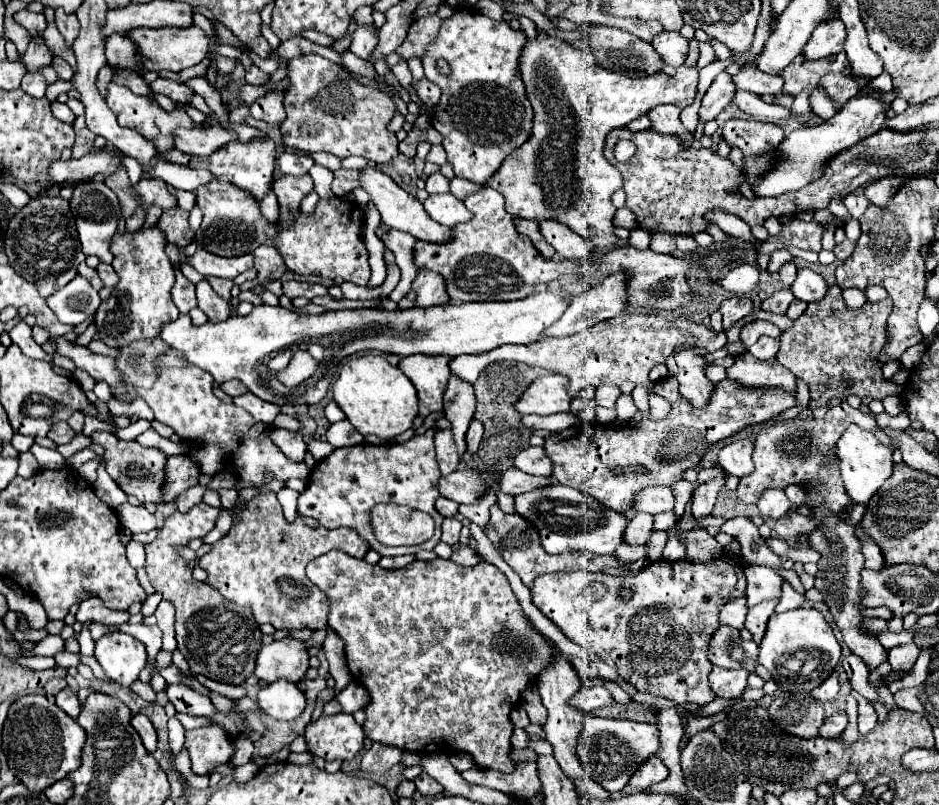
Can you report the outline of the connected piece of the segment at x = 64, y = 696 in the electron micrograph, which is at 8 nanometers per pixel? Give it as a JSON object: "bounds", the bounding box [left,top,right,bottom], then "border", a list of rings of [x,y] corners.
{"bounds":[55,687,81,717],"border":[[[65,687],[63,691],[59,691],[57,695],[55,695],[55,701],[57,701],[57,707],[61,707],[69,717],[77,717],[79,715],[79,711],[81,711],[81,703],[79,703],[79,699],[77,699],[77,695],[69,689],[69,687]]]}

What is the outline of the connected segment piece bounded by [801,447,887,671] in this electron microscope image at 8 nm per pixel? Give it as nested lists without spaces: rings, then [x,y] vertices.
[[[835,447],[827,453],[827,459],[823,459],[823,471],[819,471],[819,479],[823,479],[827,483],[827,487],[823,487],[823,491],[817,491],[817,493],[813,491],[813,487],[803,487],[805,503],[801,505],[811,511],[809,519],[817,523],[815,529],[809,533],[811,547],[821,555],[821,559],[817,563],[819,571],[815,575],[815,589],[819,589],[823,593],[825,603],[833,615],[833,621],[839,627],[839,631],[843,633],[843,641],[849,647],[849,651],[853,655],[861,657],[867,663],[867,667],[873,671],[883,661],[887,661],[887,651],[883,649],[883,645],[877,641],[875,635],[867,633],[861,627],[861,623],[867,619],[867,615],[863,613],[867,607],[863,605],[865,591],[861,585],[861,571],[865,569],[865,557],[861,553],[857,525],[843,519],[843,513],[847,513],[853,507],[853,501],[847,495],[843,481],[841,481],[839,457],[835,455]]]

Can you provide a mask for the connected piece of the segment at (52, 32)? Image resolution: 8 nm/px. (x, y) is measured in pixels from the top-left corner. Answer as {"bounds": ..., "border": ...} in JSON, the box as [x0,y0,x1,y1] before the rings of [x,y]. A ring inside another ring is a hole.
{"bounds":[43,23,75,67],"border":[[[47,23],[47,29],[43,33],[43,39],[45,39],[45,45],[49,45],[51,49],[55,49],[55,55],[57,57],[63,57],[71,67],[75,67],[75,57],[73,57],[73,51],[69,51],[65,47],[65,39],[61,37],[61,33],[57,31],[55,25],[49,25]]]}

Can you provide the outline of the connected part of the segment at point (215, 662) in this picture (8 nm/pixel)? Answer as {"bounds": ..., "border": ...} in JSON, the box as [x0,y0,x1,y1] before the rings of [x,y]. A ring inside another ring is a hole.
{"bounds":[145,503,261,685],"border":[[[199,503],[187,513],[171,513],[159,529],[155,541],[145,545],[145,569],[155,591],[175,605],[177,645],[187,659],[191,673],[205,675],[221,683],[241,685],[253,673],[255,657],[261,647],[261,631],[249,609],[241,609],[235,603],[223,599],[211,585],[195,581],[189,561],[177,551],[179,547],[187,547],[191,539],[205,537],[215,527],[219,515],[221,509],[209,507],[207,503]]]}

